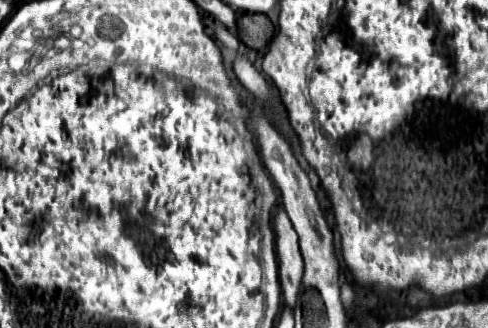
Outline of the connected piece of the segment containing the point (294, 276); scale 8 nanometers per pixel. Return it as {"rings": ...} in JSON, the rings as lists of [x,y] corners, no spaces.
{"rings":[[[277,206],[273,216],[273,232],[275,232],[275,252],[279,262],[279,282],[283,290],[283,298],[287,306],[295,306],[295,298],[299,292],[299,278],[303,276],[303,258],[299,254],[299,244],[291,220],[283,206]]]}

